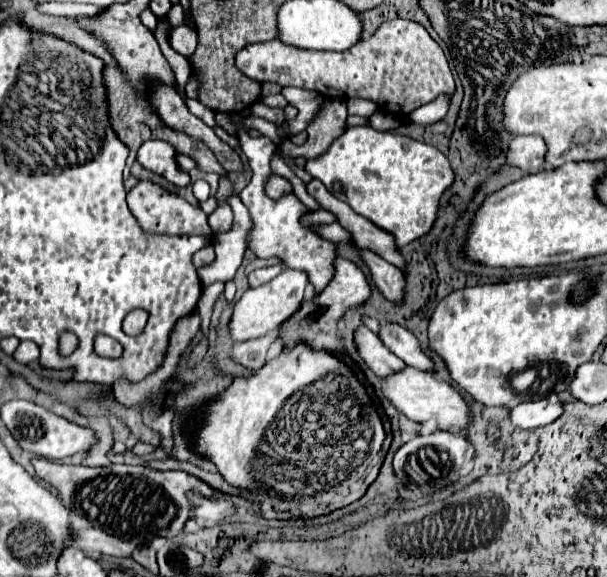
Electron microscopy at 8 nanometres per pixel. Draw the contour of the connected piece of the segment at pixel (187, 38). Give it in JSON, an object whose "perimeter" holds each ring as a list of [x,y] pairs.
{"perimeter":[[[182,24],[170,32],[169,44],[177,53],[191,59],[197,49],[198,36],[195,30]]]}

